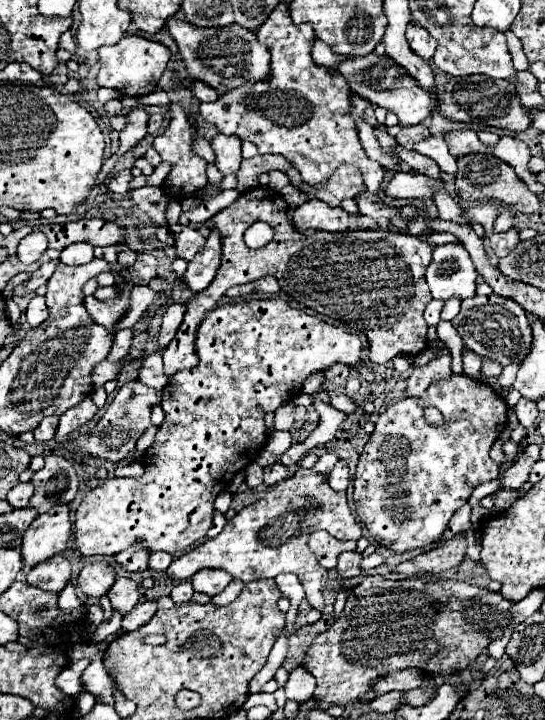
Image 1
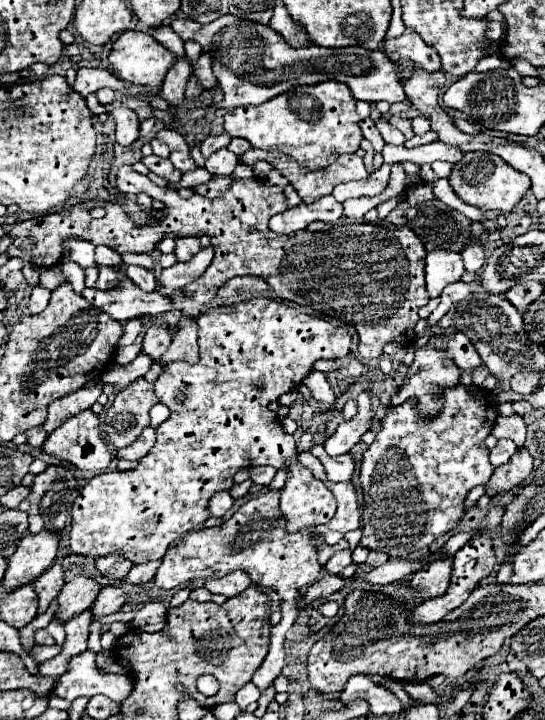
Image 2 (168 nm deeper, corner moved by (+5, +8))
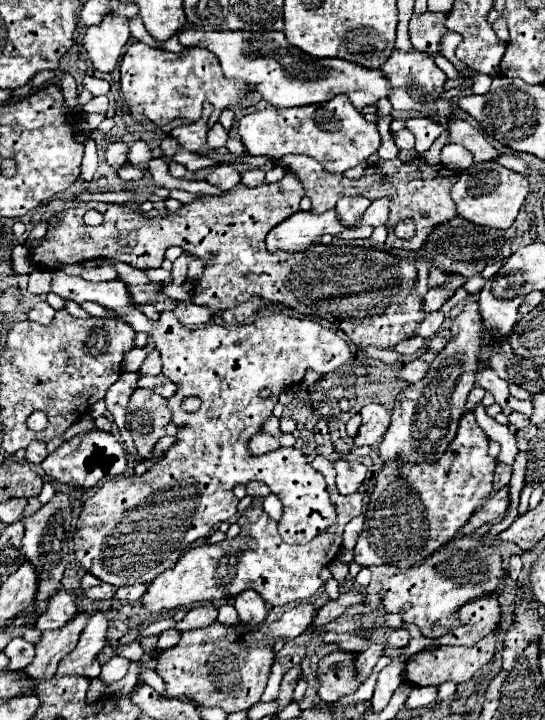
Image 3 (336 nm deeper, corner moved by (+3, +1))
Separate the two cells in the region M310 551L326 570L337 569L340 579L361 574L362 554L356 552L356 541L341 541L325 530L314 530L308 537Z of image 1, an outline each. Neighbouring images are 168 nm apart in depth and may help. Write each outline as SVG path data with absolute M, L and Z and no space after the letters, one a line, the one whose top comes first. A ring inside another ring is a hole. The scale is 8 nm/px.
M314 530L308 537L310 551L317 558L318 564L326 570L336 568L338 556L345 551L356 551L356 541L341 541L325 530Z
M345 551L338 556L336 566L340 579L350 579L361 574L362 554L356 551Z

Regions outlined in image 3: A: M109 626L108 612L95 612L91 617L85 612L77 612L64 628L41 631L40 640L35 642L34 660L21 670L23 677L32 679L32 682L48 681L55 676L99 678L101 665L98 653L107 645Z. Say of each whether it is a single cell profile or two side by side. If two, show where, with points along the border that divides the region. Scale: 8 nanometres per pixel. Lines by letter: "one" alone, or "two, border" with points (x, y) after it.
A: two, border (89, 617), (73, 649), (58, 662), (55, 675)

